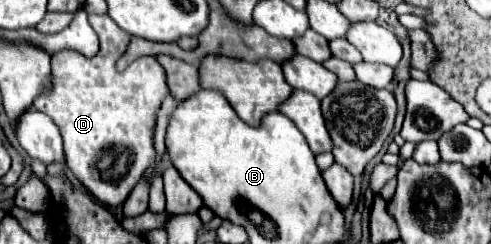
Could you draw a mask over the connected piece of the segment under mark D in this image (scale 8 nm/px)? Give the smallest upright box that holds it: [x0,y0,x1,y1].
[34,16,168,206]

